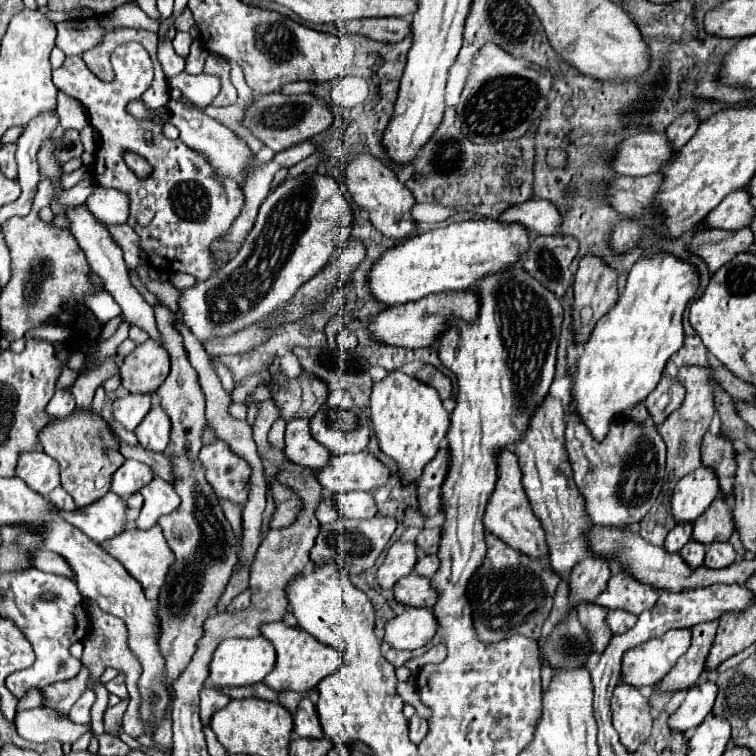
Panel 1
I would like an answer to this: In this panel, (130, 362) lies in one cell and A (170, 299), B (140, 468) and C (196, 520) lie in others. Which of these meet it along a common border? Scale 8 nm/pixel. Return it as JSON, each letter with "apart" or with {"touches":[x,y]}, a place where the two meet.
{"A":"apart","B":"apart","C":{"touches":[169,364]}}

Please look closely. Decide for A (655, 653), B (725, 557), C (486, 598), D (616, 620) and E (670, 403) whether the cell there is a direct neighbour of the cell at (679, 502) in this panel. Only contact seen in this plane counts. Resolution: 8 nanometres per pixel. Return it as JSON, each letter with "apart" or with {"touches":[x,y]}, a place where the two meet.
{"A":"apart","B":"apart","C":"apart","D":"apart","E":"apart"}

